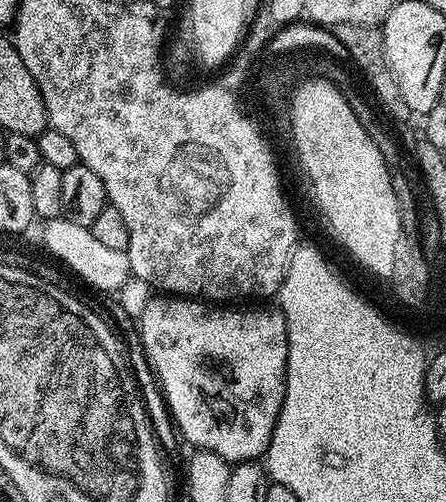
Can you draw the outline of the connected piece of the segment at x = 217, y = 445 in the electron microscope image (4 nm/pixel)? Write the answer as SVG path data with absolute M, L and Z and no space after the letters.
M151 296L145 304L145 310L137 319L139 338L143 341L143 350L163 385L166 409L181 435L182 441L188 442L195 450L208 450L224 458L226 462L238 464L262 459L267 452L267 445L273 436L277 416L285 398L285 380L287 379L287 321L282 310L275 304L255 304L252 310L231 310L235 308L212 308L202 300L186 296Z

